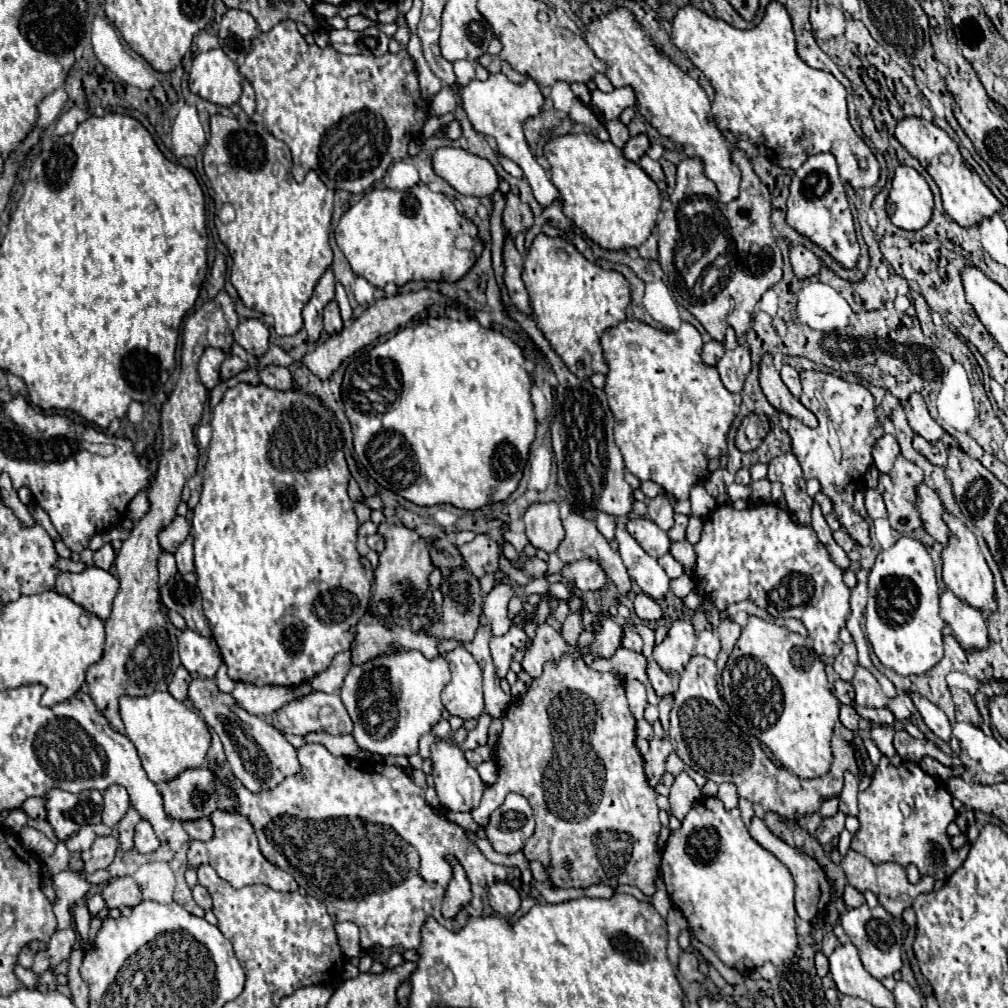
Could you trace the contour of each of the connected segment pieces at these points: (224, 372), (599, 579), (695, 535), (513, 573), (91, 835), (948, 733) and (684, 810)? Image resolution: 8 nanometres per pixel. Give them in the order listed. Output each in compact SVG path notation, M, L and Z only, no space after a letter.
M230 356L230 358L226 358L226 360L222 362L222 366L220 366L220 378L222 378L222 380L228 380L228 378L236 376L238 372L242 372L242 370L246 370L246 368L248 368L248 364L246 364L244 360L240 360L238 356Z
M578 560L562 570L564 580L574 582L578 590L602 590L606 584L606 574L594 560Z
M690 516L688 528L686 528L686 540L690 544L696 544L700 540L700 532L702 532L702 520L696 516Z
M500 556L500 568L506 572L510 581L513 583L525 585L529 581L528 576L521 570L514 570L514 566L512 566L512 564L510 564L510 562L508 562L504 556Z
M88 824L88 826L80 828L74 836L66 838L64 844L66 844L66 848L72 854L78 854L78 852L88 850L92 846L92 842L94 842L96 836L104 836L104 834L110 834L110 832L112 832L112 828L108 828L104 824Z
M910 694L910 698L912 698L912 702L916 704L918 712L922 714L924 722L928 724L928 728L930 728L938 738L950 742L950 738L952 738L952 728L950 728L950 722L948 722L946 714L944 714L938 706L934 706L932 702L928 702L926 698L920 698L918 694Z
M682 772L676 776L668 798L670 798L670 812L678 820L682 820L688 814L688 810L698 802L698 798L702 798L702 794L700 794L696 782L686 772Z

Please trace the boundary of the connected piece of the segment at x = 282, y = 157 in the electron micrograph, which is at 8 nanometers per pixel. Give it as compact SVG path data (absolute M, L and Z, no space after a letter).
M222 114L210 116L210 140L204 150L204 172L216 192L216 208L232 204L236 218L228 224L216 222L220 240L228 246L234 260L230 280L242 302L260 314L274 316L274 330L280 336L294 336L302 330L302 308L310 300L316 282L332 264L332 248L328 242L334 192L324 186L316 172L308 172L304 182L296 182L290 174L290 150L260 124L240 124L236 118Z

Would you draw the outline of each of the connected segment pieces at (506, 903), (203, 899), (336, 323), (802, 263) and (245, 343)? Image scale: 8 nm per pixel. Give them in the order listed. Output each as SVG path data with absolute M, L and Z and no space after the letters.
M494 882L488 888L488 902L500 916L512 916L520 908L520 894L508 882Z
M198 884L198 886L192 890L192 894L194 894L194 900L196 900L198 906L202 906L204 910L212 910L212 898L210 898L208 890L204 890L204 888Z
M336 300L328 302L324 308L324 330L328 334L338 334L342 330L342 318L340 318L340 308Z
M792 246L790 248L790 262L794 268L794 274L798 280L806 280L812 278L820 272L822 262L818 260L818 256L814 256L808 248L804 246Z
M250 318L250 320L242 320L240 326L234 332L234 340L252 356L262 356L268 350L268 338L270 332L266 328L266 324L260 318Z

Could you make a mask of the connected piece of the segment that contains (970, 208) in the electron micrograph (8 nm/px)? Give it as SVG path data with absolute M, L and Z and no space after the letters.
M904 118L896 126L896 138L938 184L942 192L944 210L956 224L970 228L970 226L980 224L984 218L990 218L1002 212L1004 206L1000 204L1000 200L990 192L990 188L980 180L980 176L964 164L958 144L940 126L926 122L924 118Z

